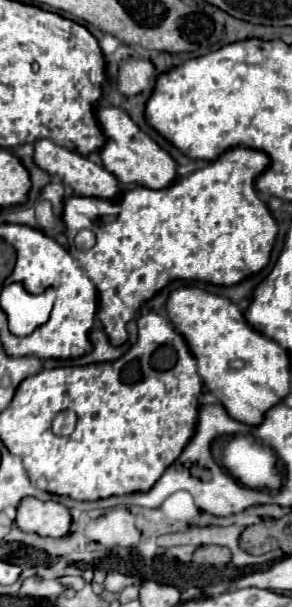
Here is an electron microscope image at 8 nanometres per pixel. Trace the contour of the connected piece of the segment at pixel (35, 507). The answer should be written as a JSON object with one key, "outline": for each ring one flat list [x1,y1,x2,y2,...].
{"outline":[[24,497,18,507,16,525,26,533,36,533,42,537,64,537,70,533,72,515,68,507,58,501]]}

